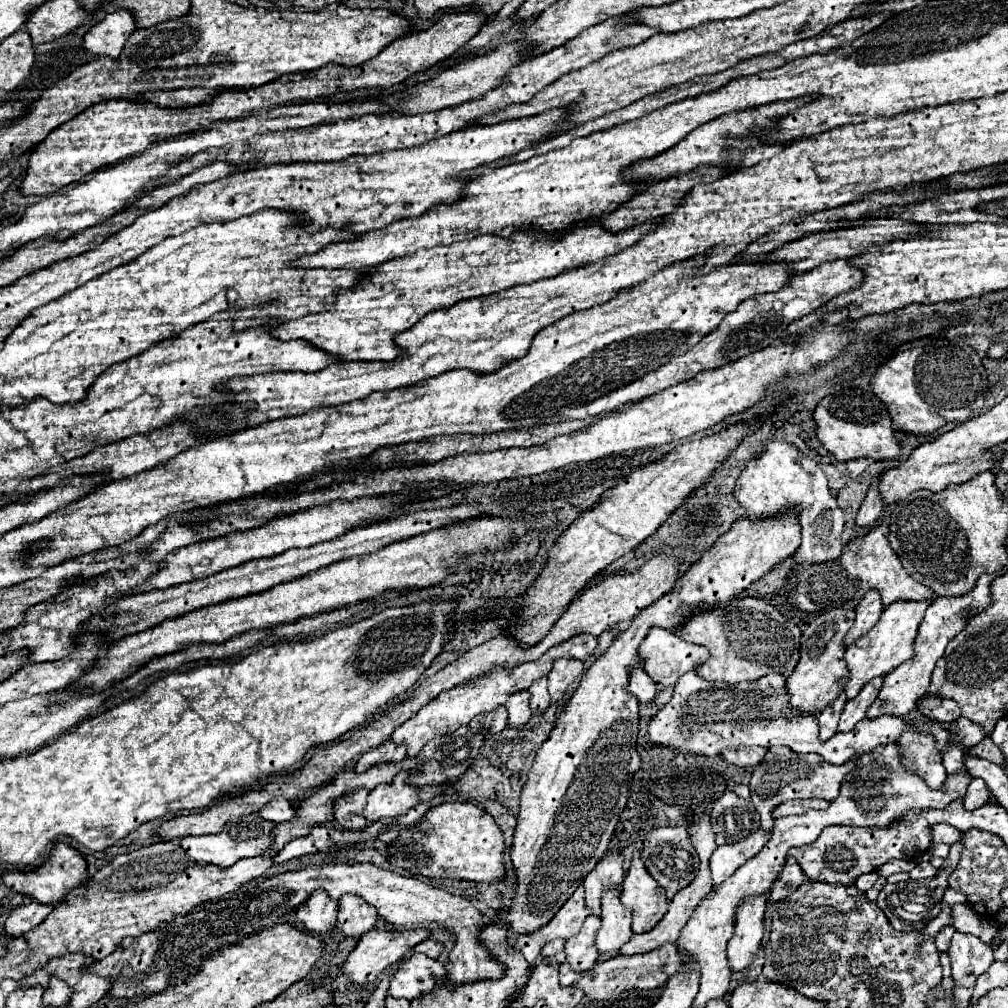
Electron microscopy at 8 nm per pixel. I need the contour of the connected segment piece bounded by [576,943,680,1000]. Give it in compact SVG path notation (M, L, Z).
M666 943L660 946L658 950L652 950L648 954L636 954L636 956L620 955L602 964L596 964L592 970L588 970L586 974L582 974L582 978L576 982L576 986L580 990L586 992L588 998L592 1000L604 1000L610 996L618 996L626 990L652 990L652 988L660 988L668 982L670 972L676 972L678 968L678 952L676 952L676 945L673 943Z

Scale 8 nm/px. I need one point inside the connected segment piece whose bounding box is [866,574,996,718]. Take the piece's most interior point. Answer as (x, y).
(946, 617)

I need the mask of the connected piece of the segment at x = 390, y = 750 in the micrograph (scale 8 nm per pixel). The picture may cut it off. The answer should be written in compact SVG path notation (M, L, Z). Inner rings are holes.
M386 740L384 744L380 744L378 748L372 748L368 752L364 752L356 764L358 772L368 770L372 764L376 762L400 762L406 758L406 746L394 746L394 742Z

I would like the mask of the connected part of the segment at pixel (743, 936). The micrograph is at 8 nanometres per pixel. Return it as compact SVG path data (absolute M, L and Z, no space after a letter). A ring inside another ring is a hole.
M766 896L746 898L746 902L742 902L742 910L738 910L738 918L734 918L734 936L728 942L732 972L744 970L758 958L760 940L764 934L764 910Z

